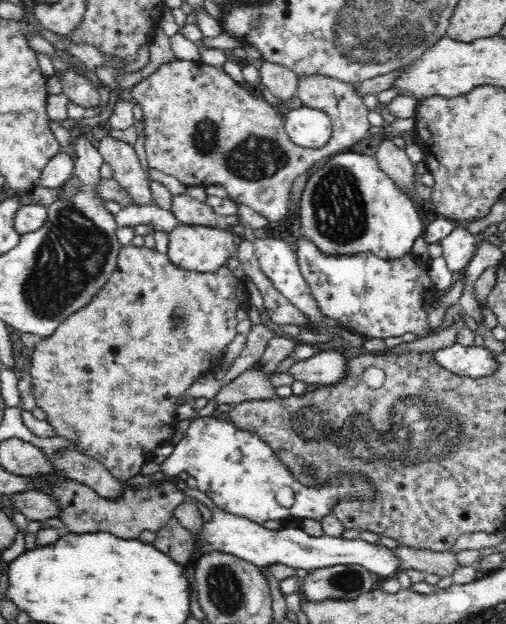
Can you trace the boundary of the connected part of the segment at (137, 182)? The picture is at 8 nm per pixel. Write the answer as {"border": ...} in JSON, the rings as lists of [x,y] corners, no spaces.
{"border":[[[106,134],[100,141],[97,151],[111,166],[113,179],[129,194],[131,204],[151,204],[151,190],[146,181],[145,171],[132,145],[121,142]]]}

